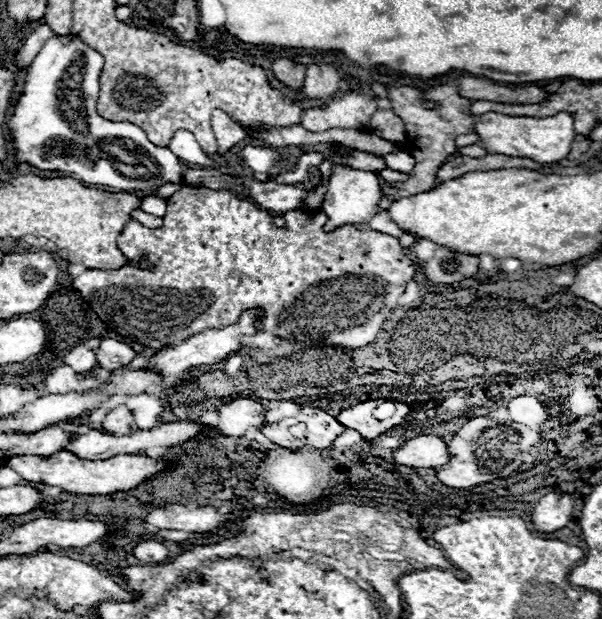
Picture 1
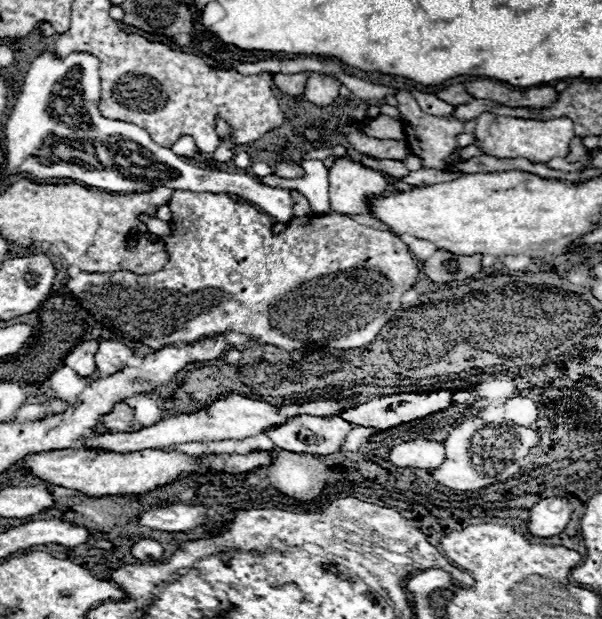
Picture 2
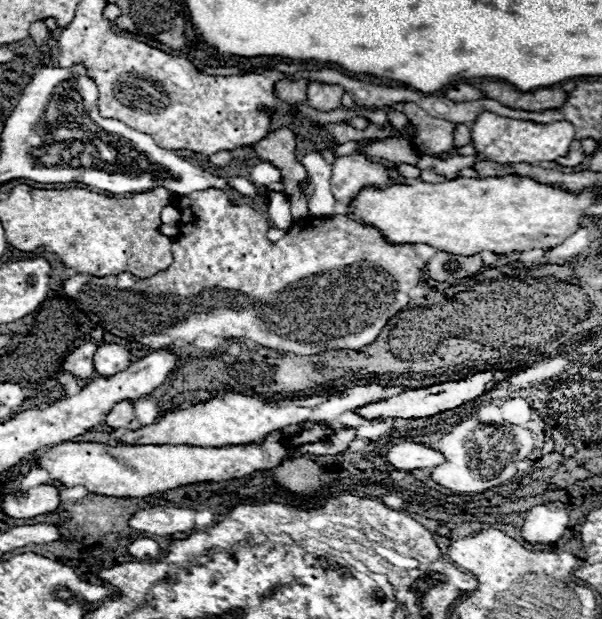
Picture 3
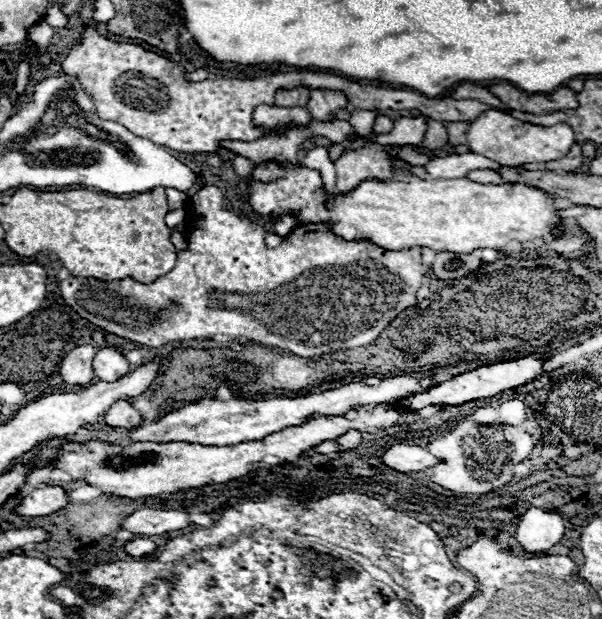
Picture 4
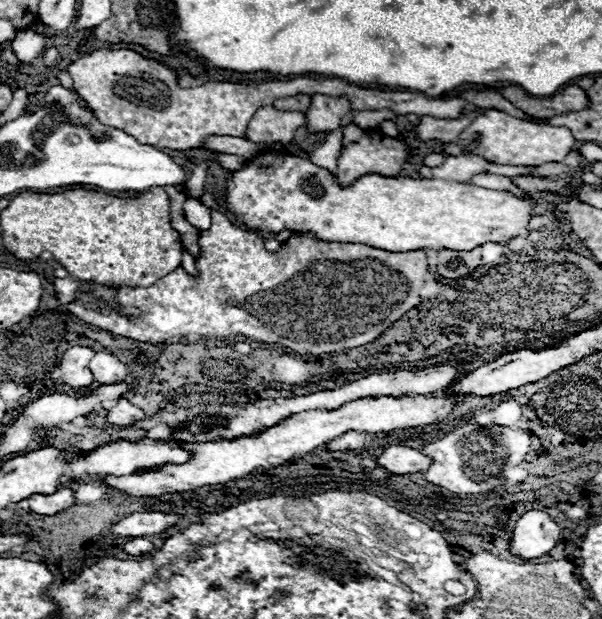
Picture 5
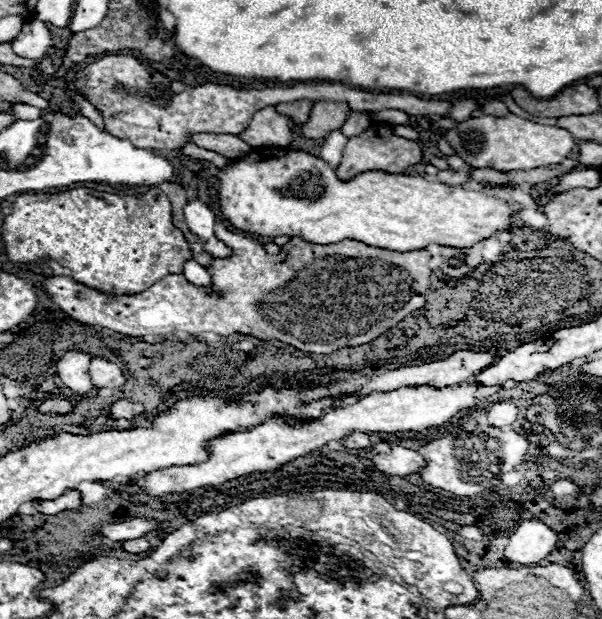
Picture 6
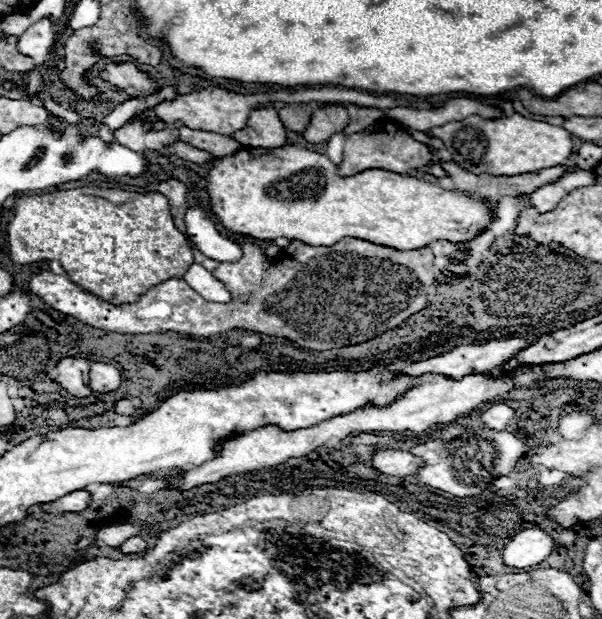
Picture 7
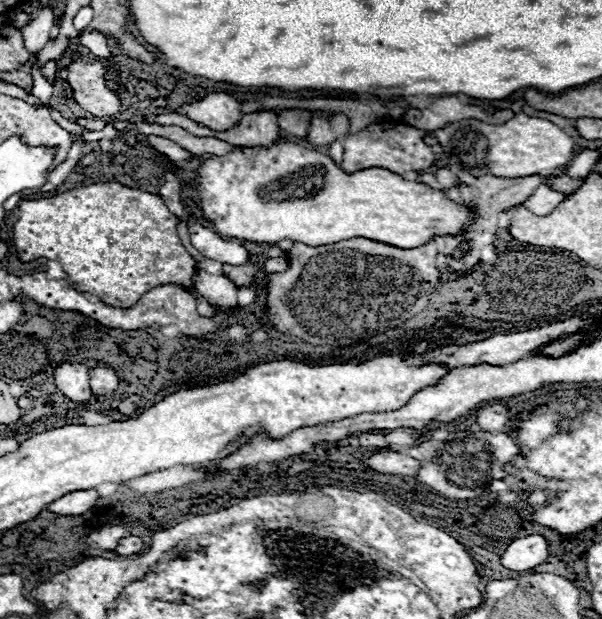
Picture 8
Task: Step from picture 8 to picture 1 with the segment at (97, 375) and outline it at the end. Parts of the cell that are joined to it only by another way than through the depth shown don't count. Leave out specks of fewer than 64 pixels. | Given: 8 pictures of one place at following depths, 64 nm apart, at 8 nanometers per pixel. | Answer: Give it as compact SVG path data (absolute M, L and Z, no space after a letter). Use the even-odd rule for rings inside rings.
M102 338L98 350L96 350L96 358L100 368L104 370L116 370L116 366L126 366L132 362L132 358L136 356L136 352L132 350L132 346L114 340L114 338Z

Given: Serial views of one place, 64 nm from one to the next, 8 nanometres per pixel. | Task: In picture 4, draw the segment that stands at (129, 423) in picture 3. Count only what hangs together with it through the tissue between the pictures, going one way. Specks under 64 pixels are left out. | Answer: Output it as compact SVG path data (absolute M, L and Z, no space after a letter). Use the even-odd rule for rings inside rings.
M118 400L104 414L104 422L114 428L136 428L142 424L142 416L128 400Z

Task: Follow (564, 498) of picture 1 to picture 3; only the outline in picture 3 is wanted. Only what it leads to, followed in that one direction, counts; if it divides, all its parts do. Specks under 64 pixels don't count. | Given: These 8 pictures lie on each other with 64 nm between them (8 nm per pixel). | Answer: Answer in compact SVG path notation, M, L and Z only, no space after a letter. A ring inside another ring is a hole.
M550 502L550 504L538 504L528 510L526 520L522 524L522 538L530 544L542 542L552 544L560 540L568 526L568 510L564 502Z

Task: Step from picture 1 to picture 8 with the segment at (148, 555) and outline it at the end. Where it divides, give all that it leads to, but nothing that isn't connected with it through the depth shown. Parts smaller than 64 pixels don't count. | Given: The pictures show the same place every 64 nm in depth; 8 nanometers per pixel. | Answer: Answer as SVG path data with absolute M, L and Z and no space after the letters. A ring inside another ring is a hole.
M128 536L122 538L122 542L116 546L116 552L122 556L130 556L130 554L138 554L146 544L138 538L138 536Z

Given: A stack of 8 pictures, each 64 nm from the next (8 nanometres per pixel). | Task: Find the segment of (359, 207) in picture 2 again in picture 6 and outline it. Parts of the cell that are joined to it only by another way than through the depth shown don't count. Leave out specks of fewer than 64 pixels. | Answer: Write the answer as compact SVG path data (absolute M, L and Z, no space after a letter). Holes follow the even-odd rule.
M372 124L366 132L348 140L348 144L344 148L344 154L342 154L342 160L336 168L336 174L338 174L340 180L350 180L350 178L354 178L362 172L368 172L368 170L382 170L382 172L388 172L388 174L402 174L408 166L414 166L420 160L422 160L422 150L416 142L394 136L390 126L386 126L386 124Z

